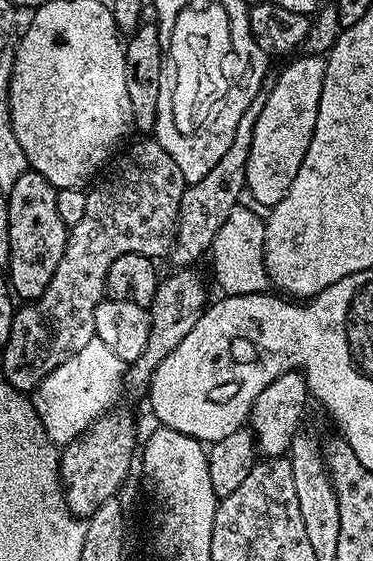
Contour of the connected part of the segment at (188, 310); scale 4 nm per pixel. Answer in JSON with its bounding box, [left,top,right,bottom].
[126,267,210,390]

